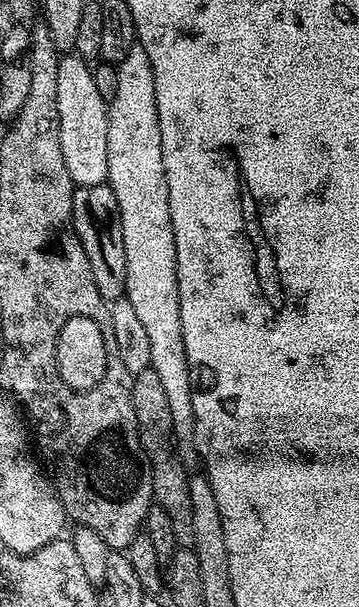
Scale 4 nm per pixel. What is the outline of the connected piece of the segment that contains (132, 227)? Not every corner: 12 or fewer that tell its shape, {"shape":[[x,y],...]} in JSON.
{"shape":[[134,43],[108,102],[124,297],[147,330],[175,449],[195,411],[155,75]]}

